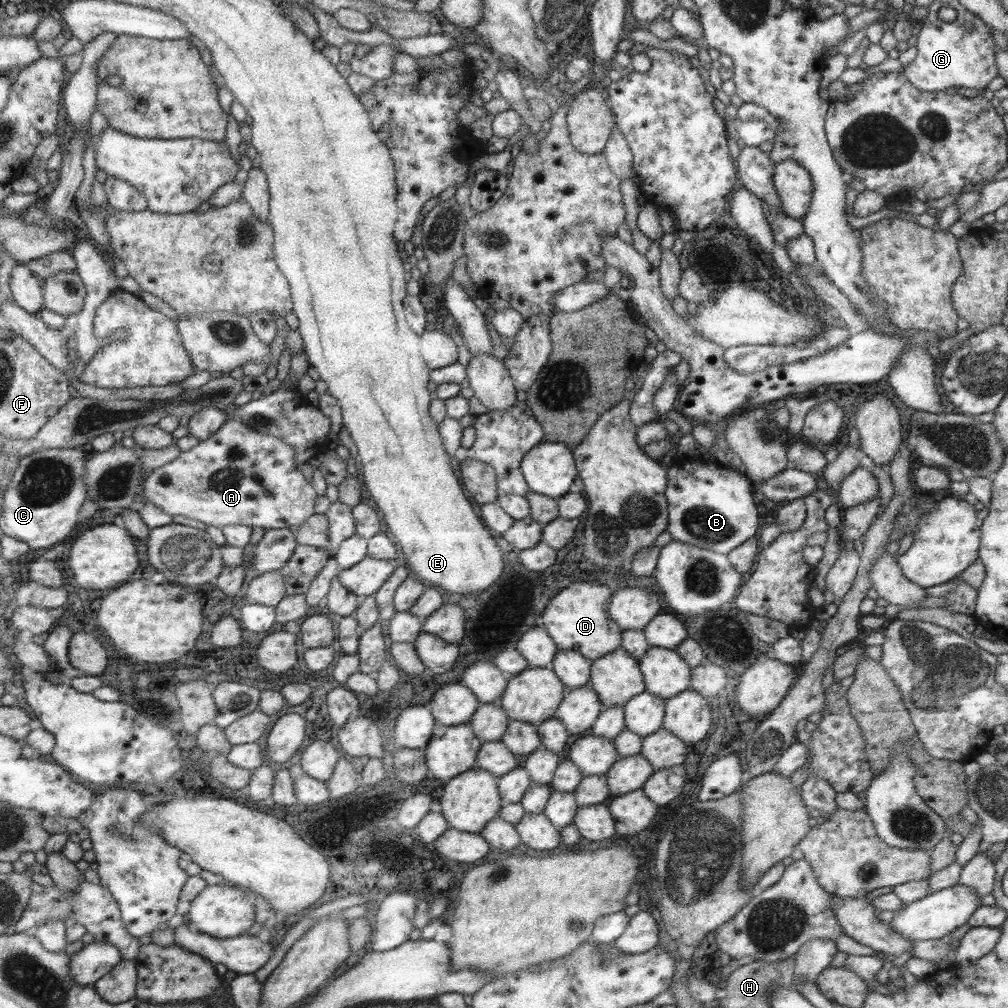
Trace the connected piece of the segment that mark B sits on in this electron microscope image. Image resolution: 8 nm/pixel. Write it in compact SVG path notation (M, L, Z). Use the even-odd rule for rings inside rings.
M692 455L678 459L666 468L667 532L672 539L726 555L744 543L757 528L757 496L752 494L751 480L740 469L728 469L711 459L701 460Z

